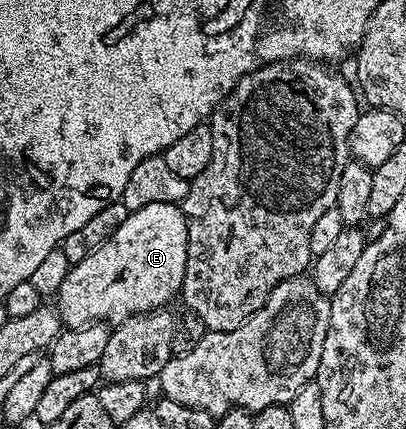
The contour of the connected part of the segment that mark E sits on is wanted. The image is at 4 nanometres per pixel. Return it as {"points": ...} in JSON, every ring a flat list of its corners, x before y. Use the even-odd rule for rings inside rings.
{"points":[[150,202,142,210,129,212,126,222,114,230,114,234,90,258,72,265,54,297,54,307,60,313,61,325,68,328,84,328,97,322,119,322,140,312,155,312,168,306,172,299,181,295,186,274,188,253,188,220,180,204]]}

